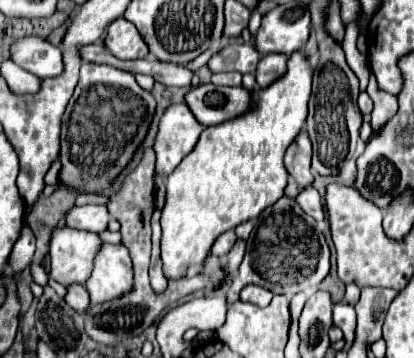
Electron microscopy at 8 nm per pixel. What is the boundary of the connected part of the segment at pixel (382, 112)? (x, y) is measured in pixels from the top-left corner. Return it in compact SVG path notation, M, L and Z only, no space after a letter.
M374 75L370 77L370 83L368 83L368 95L370 95L370 99L372 99L372 103L374 103L374 109L372 109L372 119L370 119L370 125L372 125L372 137L376 135L376 131L380 129L380 127L384 127L384 123L388 123L390 121L390 117L396 113L396 109L398 109L398 99L394 97L394 95L390 95L390 93L384 93L382 89L378 89L376 87L376 79L374 79Z

